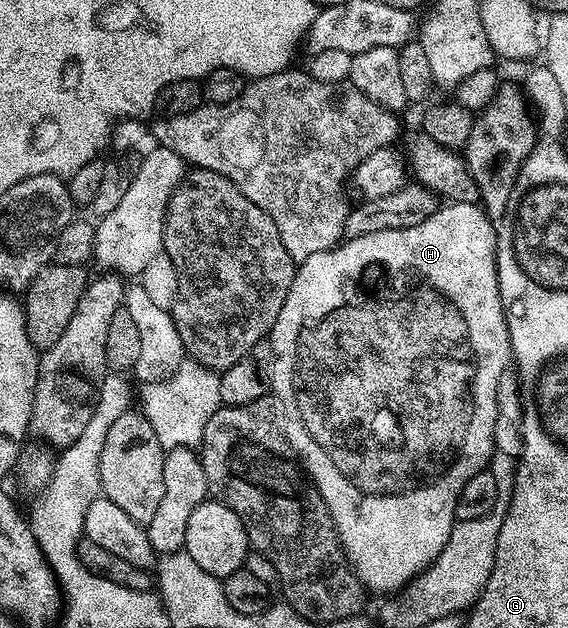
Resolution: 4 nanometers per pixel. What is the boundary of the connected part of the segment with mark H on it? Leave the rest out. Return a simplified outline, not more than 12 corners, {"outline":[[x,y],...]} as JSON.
{"outline":[[478,203],[297,264],[280,426],[367,592],[487,470]]}

